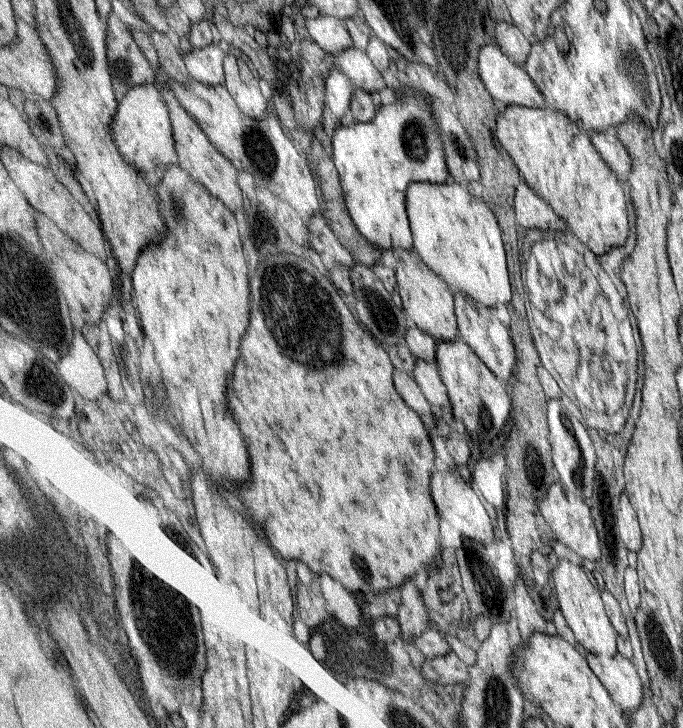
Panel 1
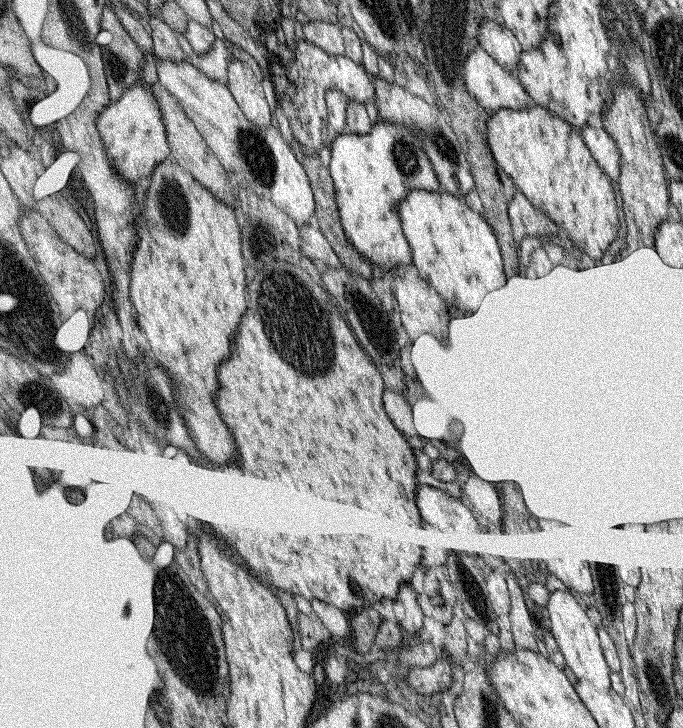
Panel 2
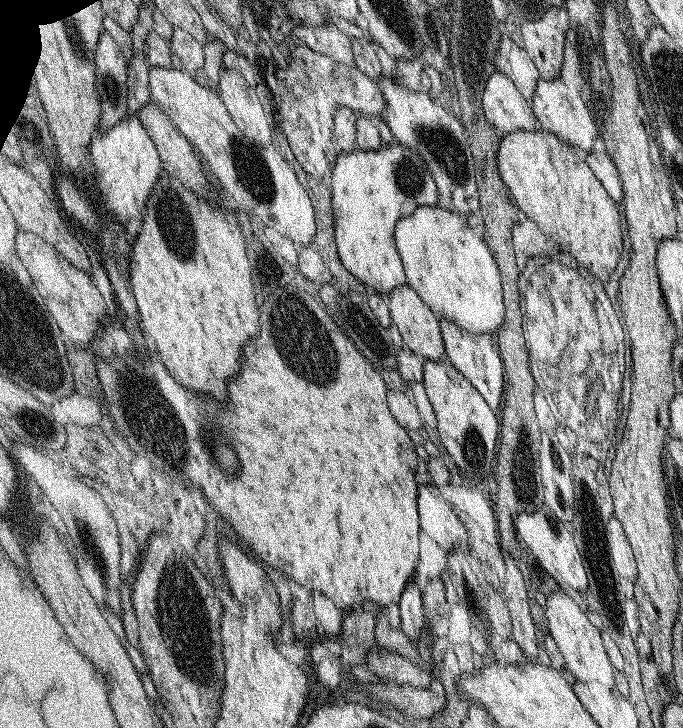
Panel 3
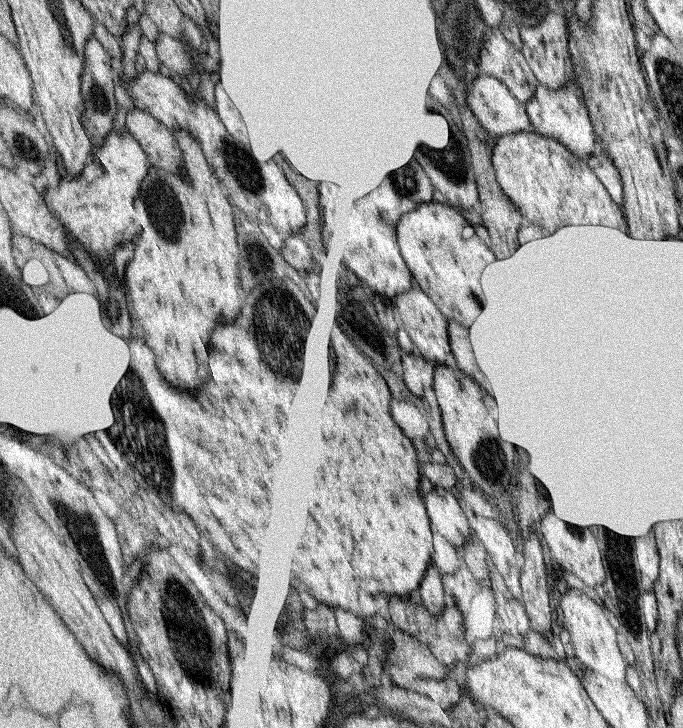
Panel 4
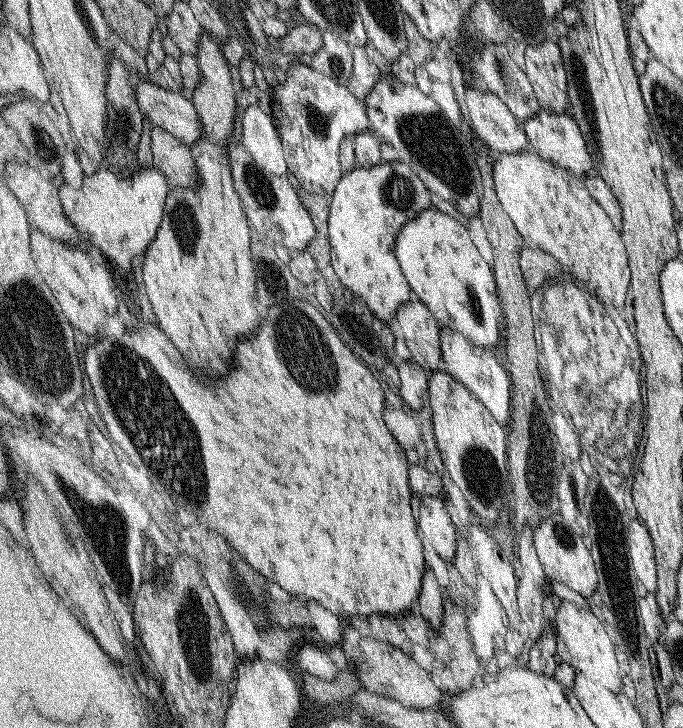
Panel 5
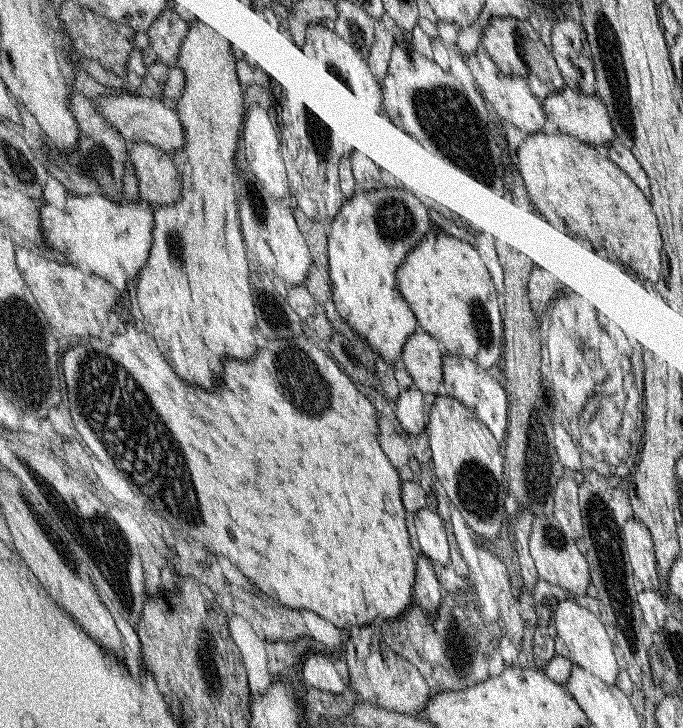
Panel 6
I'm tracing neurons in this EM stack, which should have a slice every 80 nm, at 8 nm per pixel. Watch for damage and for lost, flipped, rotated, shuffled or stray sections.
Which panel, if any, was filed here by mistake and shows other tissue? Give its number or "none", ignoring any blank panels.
none

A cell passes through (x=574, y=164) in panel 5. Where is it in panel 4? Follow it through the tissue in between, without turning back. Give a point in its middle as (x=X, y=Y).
(x=562, y=115)

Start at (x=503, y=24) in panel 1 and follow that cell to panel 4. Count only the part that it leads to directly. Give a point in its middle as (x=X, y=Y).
(x=501, y=59)

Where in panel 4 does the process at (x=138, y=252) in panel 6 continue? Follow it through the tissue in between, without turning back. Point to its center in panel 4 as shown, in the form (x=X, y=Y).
(x=106, y=207)

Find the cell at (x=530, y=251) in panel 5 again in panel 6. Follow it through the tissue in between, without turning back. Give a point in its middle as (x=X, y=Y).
(x=545, y=284)

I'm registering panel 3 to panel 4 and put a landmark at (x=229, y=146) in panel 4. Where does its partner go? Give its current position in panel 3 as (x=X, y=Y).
(x=244, y=153)

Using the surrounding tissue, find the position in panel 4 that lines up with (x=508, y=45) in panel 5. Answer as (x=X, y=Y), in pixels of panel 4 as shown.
(x=510, y=35)

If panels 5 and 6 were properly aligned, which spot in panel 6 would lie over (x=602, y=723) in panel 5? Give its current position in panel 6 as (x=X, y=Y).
(x=595, y=710)

